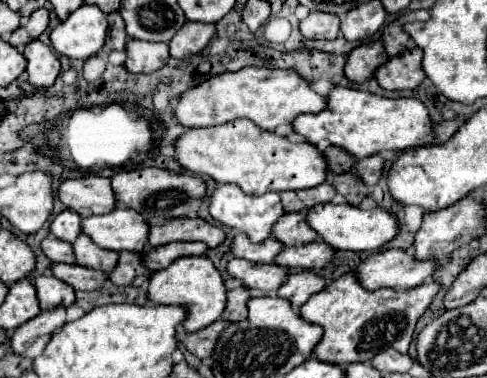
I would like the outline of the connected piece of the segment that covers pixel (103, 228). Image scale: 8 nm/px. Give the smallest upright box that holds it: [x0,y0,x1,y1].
[80,207,148,253]

